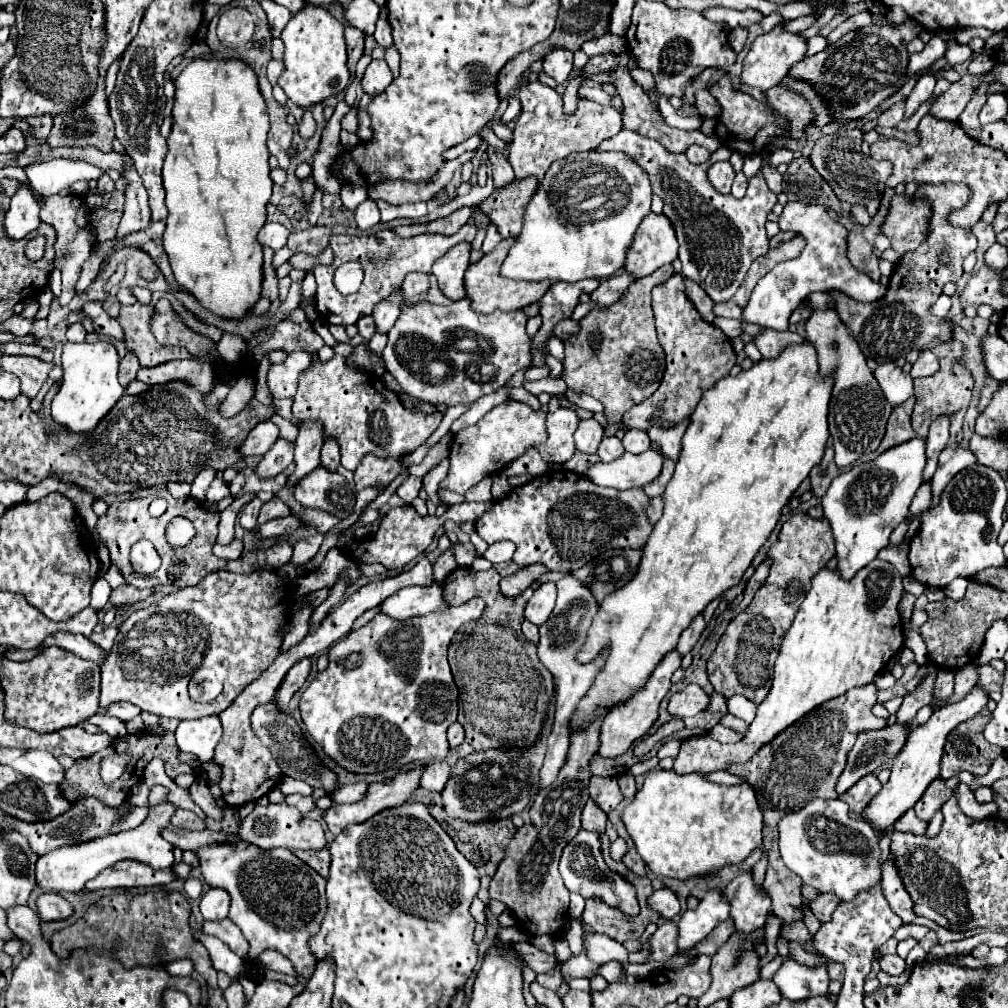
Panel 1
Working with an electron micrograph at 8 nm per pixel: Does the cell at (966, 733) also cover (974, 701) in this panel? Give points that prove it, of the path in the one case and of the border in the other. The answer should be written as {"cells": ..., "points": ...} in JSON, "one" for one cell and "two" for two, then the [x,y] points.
{"cells":"two","points":[[940,777],[943,752],[949,734],[957,726],[971,720],[983,708],[987,707]]}

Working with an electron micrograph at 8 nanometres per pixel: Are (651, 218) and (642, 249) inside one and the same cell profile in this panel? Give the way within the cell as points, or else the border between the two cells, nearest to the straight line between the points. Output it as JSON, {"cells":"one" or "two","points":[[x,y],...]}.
{"cells":"one","points":[[643,234]]}

